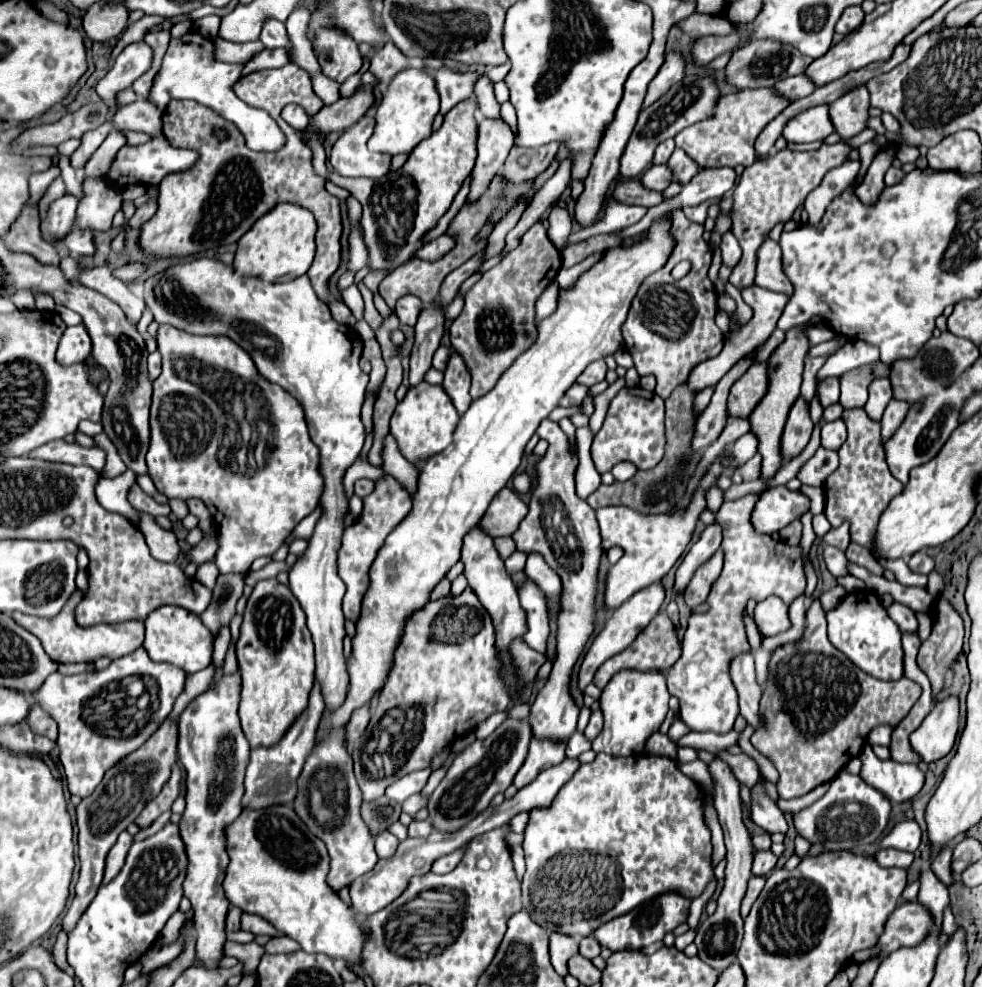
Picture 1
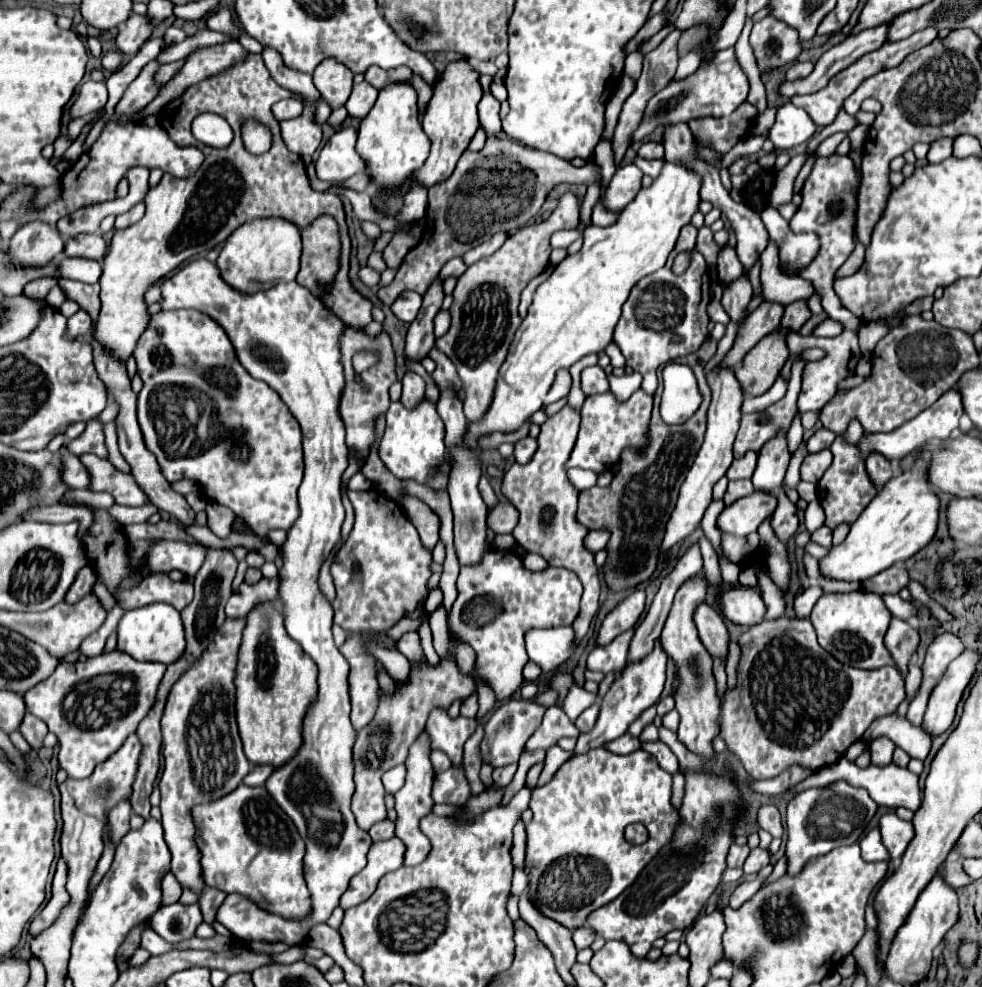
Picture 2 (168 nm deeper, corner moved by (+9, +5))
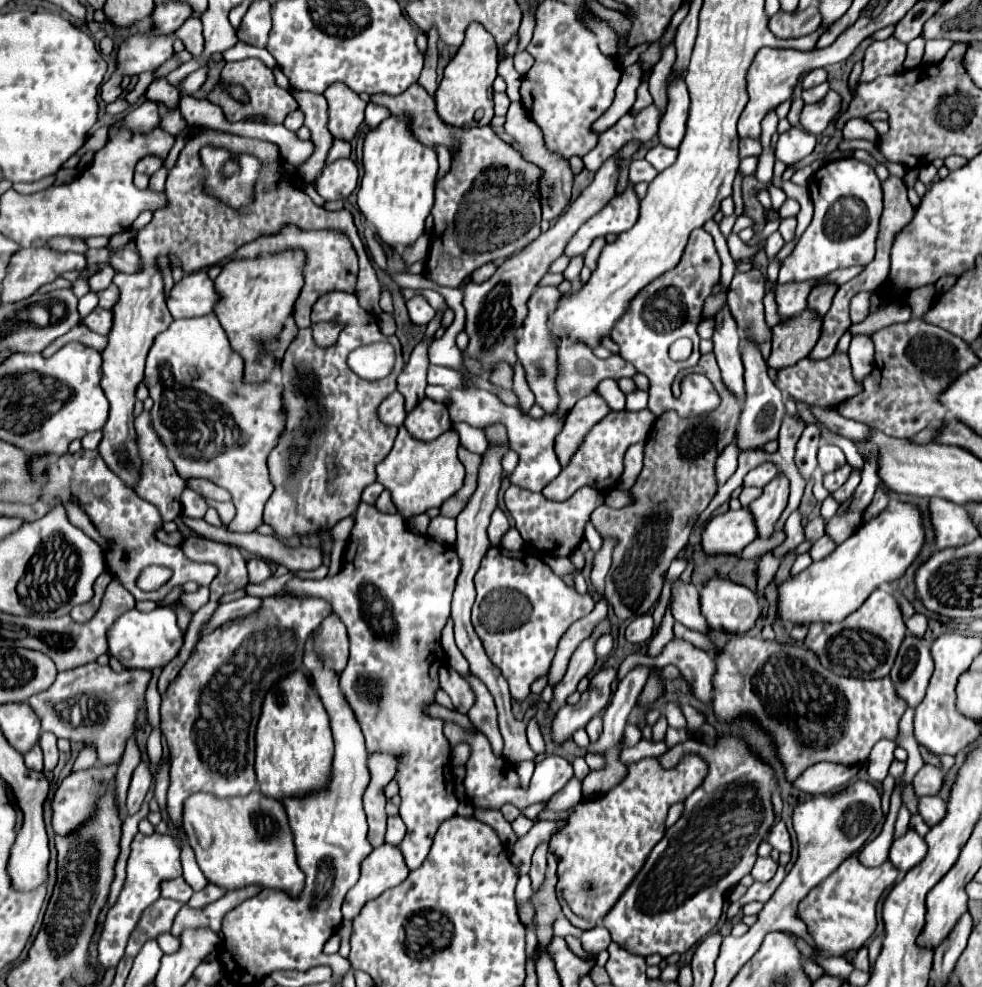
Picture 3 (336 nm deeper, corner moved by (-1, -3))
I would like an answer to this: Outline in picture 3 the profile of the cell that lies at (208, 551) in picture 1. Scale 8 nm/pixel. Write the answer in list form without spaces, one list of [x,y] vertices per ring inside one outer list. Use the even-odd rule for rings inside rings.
[[[81,449],[77,453],[65,453],[63,457],[57,457],[55,461],[51,461],[49,481],[43,487],[43,499],[47,503],[55,505],[55,501],[63,501],[67,493],[85,509],[85,513],[89,515],[93,525],[101,531],[101,535],[107,537],[107,541],[109,541],[107,569],[115,577],[119,577],[123,581],[123,585],[127,585],[127,591],[137,601],[145,601],[145,599],[163,601],[175,585],[183,585],[187,581],[195,581],[199,585],[209,585],[215,579],[215,575],[217,575],[215,565],[189,561],[187,557],[183,557],[181,547],[169,547],[155,539],[155,529],[161,527],[159,511],[151,503],[143,501],[129,485],[125,485],[105,465],[103,457],[97,451]],[[151,565],[167,567],[173,571],[173,575],[159,591],[145,593],[137,587],[137,577],[145,567],[151,567]]]

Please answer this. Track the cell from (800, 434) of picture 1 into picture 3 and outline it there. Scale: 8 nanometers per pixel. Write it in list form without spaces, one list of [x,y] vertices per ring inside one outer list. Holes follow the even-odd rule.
[[[779,473],[765,487],[759,499],[755,499],[749,509],[755,513],[755,523],[759,525],[759,537],[769,537],[775,531],[775,523],[783,513],[789,497],[789,479]]]

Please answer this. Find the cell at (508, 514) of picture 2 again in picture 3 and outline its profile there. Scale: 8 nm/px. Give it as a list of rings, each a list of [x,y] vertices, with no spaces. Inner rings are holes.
[[[511,527],[509,531],[507,531],[507,535],[501,539],[501,547],[505,547],[505,549],[511,549],[511,551],[519,551],[519,549],[523,549],[523,539],[521,539],[521,535],[519,535],[519,531],[515,529],[515,527]]]

